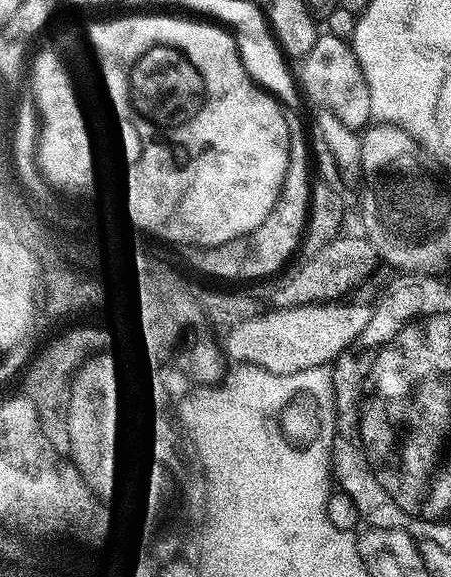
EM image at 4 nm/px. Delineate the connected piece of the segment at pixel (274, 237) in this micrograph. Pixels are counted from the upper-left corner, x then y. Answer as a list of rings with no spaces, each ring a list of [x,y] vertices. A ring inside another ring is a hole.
[[[289,112],[285,116],[289,129],[289,163],[281,194],[267,220],[263,220],[263,224],[259,224],[259,228],[252,232],[250,265],[253,280],[269,280],[281,274],[294,261],[293,253],[300,248],[305,225],[309,222],[309,193],[313,190],[312,184],[309,183],[309,142],[305,139],[305,126],[301,123],[299,114]]]

